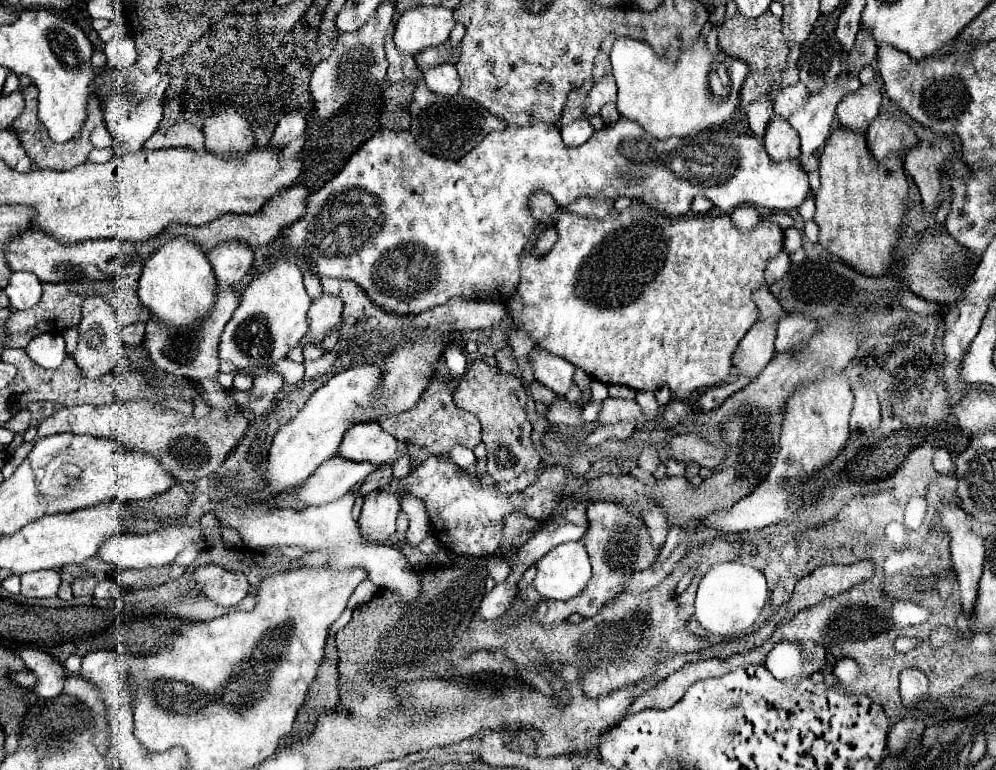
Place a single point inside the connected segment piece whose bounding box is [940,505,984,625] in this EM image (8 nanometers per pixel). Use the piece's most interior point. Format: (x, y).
(967, 549)

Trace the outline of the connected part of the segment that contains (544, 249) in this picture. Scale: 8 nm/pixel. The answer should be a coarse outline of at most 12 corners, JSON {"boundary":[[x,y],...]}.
{"boundary":[[556,229],[540,233],[534,255],[544,257],[556,243]]}

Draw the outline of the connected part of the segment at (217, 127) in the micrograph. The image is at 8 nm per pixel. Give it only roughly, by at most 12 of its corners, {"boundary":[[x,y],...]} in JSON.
{"boundary":[[222,107],[204,121],[206,149],[244,153],[254,147],[246,117]]}

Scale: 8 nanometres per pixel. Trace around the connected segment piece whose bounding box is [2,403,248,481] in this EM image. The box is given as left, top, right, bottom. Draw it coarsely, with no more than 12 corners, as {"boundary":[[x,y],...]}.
{"boundary":[[64,407],[20,443],[8,479],[46,435],[80,433],[148,451],[178,481],[214,473],[248,419],[214,409]]}

